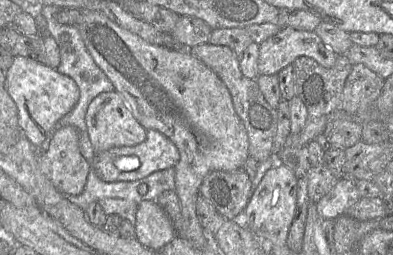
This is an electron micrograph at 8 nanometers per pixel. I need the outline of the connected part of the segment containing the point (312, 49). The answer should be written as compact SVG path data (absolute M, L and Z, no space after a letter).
M284 26L259 44L259 75L278 74L301 56L311 57L321 66L330 68L338 55L314 31Z

